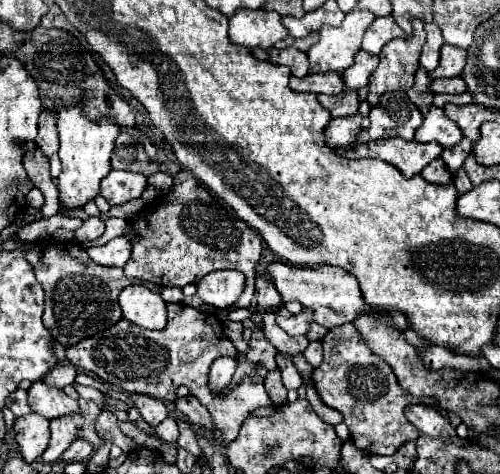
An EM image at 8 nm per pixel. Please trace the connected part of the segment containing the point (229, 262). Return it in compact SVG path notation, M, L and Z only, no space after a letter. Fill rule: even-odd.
M180 169L176 173L172 189L160 193L154 205L148 205L144 211L130 217L128 227L138 235L136 239L128 237L128 241L132 245L130 259L124 265L124 273L128 277L152 281L152 283L158 283L162 287L184 287L188 283L196 283L198 279L202 279L210 271L236 269L236 271L246 275L246 289L240 295L240 299L234 303L234 307L250 307L252 305L254 269L256 269L256 263L258 263L260 253L262 253L262 239L254 229L248 227L248 223L244 223L242 219L236 219L216 197L212 197L210 191L204 189L188 169Z

